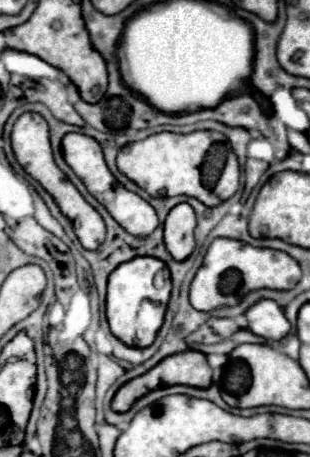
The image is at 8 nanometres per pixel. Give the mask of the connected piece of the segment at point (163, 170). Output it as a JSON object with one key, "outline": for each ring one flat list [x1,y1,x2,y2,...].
{"outline":[[163,131,163,133,155,133,141,141,125,145,117,155,117,167,121,173,125,173,149,195,155,195,155,197,191,195,191,197,197,197,207,207,215,207,235,195,239,187,239,163,235,155,235,177,231,173,229,181,225,177,225,181,213,181,213,185,205,185,201,175,201,163,205,161,205,155,211,149,211,145,213,145,213,137,209,131,193,131,187,135]]}

